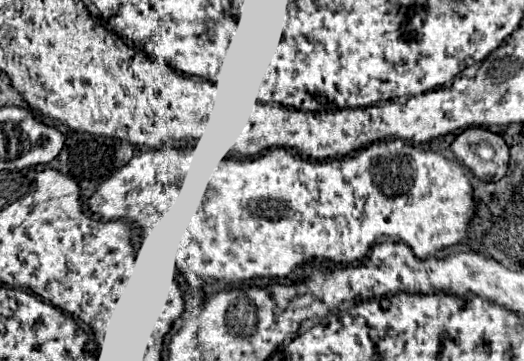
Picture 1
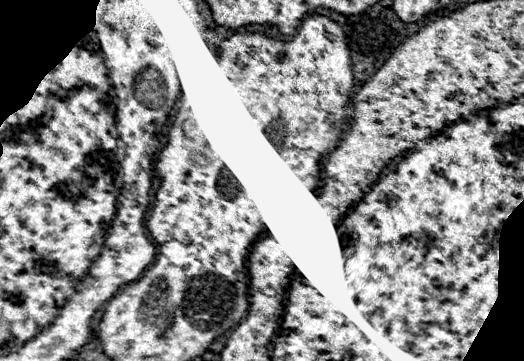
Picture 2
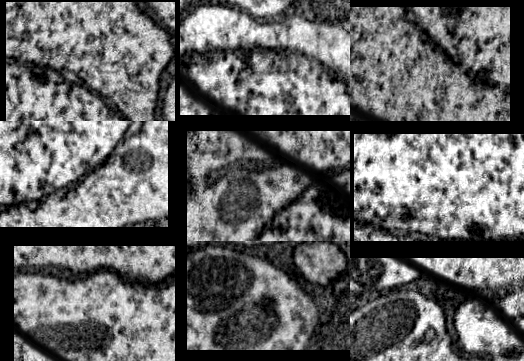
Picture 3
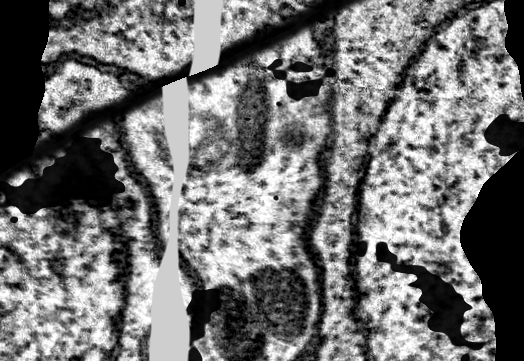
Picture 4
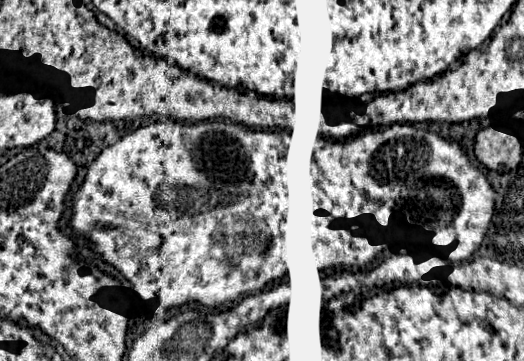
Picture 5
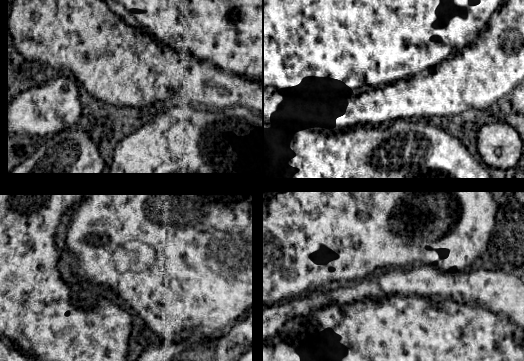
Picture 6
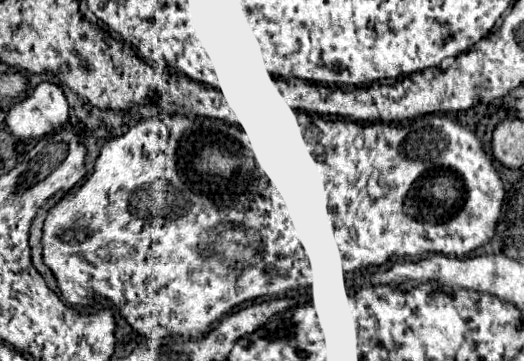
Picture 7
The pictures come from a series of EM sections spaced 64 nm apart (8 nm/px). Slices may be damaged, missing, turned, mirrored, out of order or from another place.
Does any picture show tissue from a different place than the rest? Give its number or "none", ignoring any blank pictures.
none

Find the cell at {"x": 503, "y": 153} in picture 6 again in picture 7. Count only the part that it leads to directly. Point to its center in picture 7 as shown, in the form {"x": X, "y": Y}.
{"x": 515, "y": 144}

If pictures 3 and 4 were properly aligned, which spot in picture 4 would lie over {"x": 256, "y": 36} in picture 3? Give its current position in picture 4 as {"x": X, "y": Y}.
{"x": 133, "y": 329}

